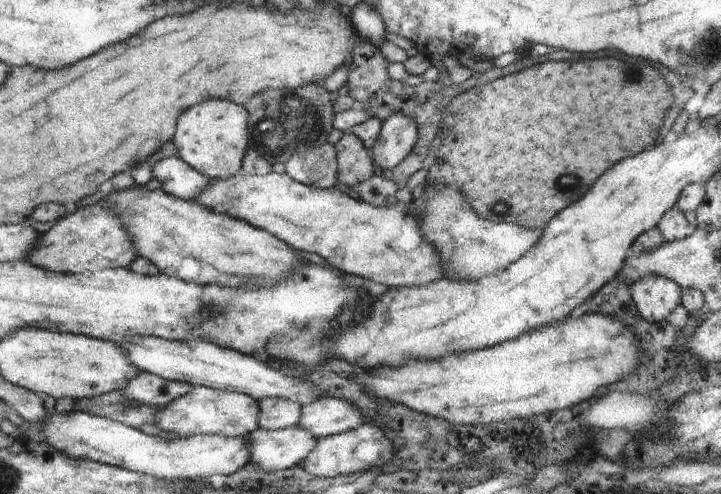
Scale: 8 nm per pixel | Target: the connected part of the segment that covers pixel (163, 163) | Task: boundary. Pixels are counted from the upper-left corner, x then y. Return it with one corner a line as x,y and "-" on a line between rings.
182,156
161,160
153,169
155,178
163,185
162,190
185,201
192,201
212,182
184,162

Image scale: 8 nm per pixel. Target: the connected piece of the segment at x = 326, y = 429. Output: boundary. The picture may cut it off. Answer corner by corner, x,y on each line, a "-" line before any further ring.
319,398
302,407
298,427
306,429
316,439
346,432
363,422
359,408
342,399

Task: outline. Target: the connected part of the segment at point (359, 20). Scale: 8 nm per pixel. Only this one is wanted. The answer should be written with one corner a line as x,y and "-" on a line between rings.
360,1
348,12
357,30
356,37
380,47
387,30
379,12
364,1

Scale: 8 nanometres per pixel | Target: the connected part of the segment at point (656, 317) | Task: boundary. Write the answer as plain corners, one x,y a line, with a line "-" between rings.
646,275
630,286
631,295
642,318
651,323
666,321
666,317
682,303
683,289
668,277

